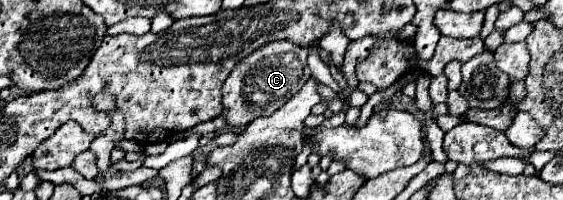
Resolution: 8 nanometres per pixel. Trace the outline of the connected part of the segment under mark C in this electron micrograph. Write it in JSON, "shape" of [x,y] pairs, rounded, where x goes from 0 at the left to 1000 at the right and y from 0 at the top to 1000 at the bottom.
{"shape":[[[488,200],[460,230],[449,270],[435,280],[417,320],[407,390],[396,420],[396,540],[407,550],[403,620],[428,640],[442,620],[449,590],[481,580],[492,540],[499,540],[538,420],[549,400],[545,330],[545,240],[528,230],[513,200]]]}

